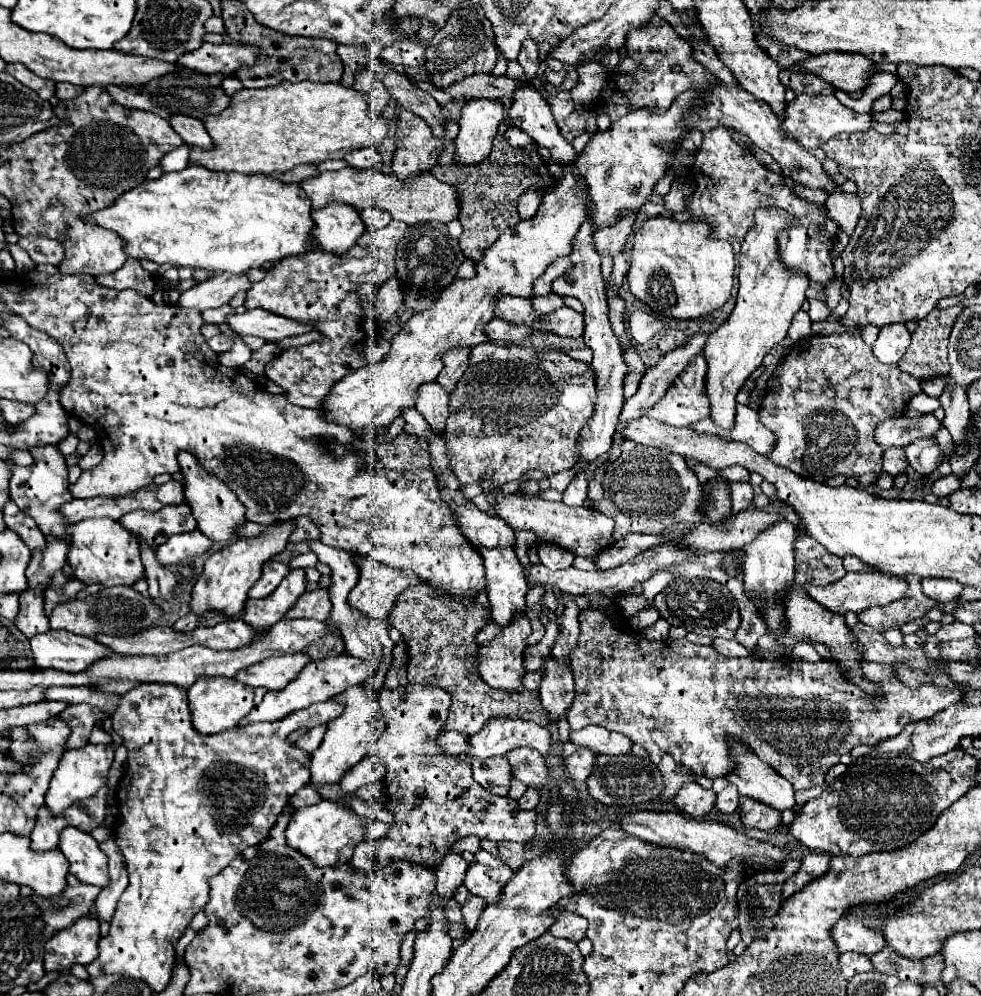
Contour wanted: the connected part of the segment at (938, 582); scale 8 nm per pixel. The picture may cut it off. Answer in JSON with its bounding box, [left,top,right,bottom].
[923,577,963,603]

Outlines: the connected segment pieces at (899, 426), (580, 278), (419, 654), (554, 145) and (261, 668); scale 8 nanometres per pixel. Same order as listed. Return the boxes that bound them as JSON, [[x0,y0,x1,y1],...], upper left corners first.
[[875,415,941,447],[553,223,627,505],[389,583,550,737],[507,89,577,165],[235,653,311,689]]

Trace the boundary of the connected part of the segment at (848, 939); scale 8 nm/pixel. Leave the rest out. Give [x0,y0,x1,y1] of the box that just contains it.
[831,905,885,955]

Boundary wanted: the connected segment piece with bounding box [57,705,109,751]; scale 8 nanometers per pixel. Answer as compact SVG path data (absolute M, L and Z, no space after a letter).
M67 705L67 709L57 715L57 719L61 719L71 729L71 735L65 741L65 751L77 749L89 743L89 735L93 731L97 717L107 719L109 715L99 713L99 709L93 709L93 705Z

